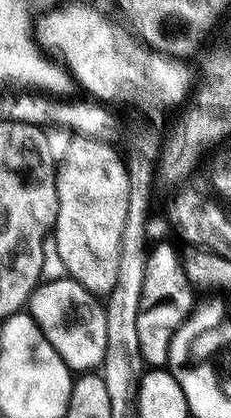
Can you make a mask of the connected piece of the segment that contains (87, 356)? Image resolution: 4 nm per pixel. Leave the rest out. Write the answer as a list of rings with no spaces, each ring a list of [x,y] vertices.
[[[68,275],[58,281],[46,280],[29,297],[27,312],[37,321],[45,338],[59,351],[63,363],[78,374],[102,368],[107,353],[107,315],[105,306],[91,291]]]

